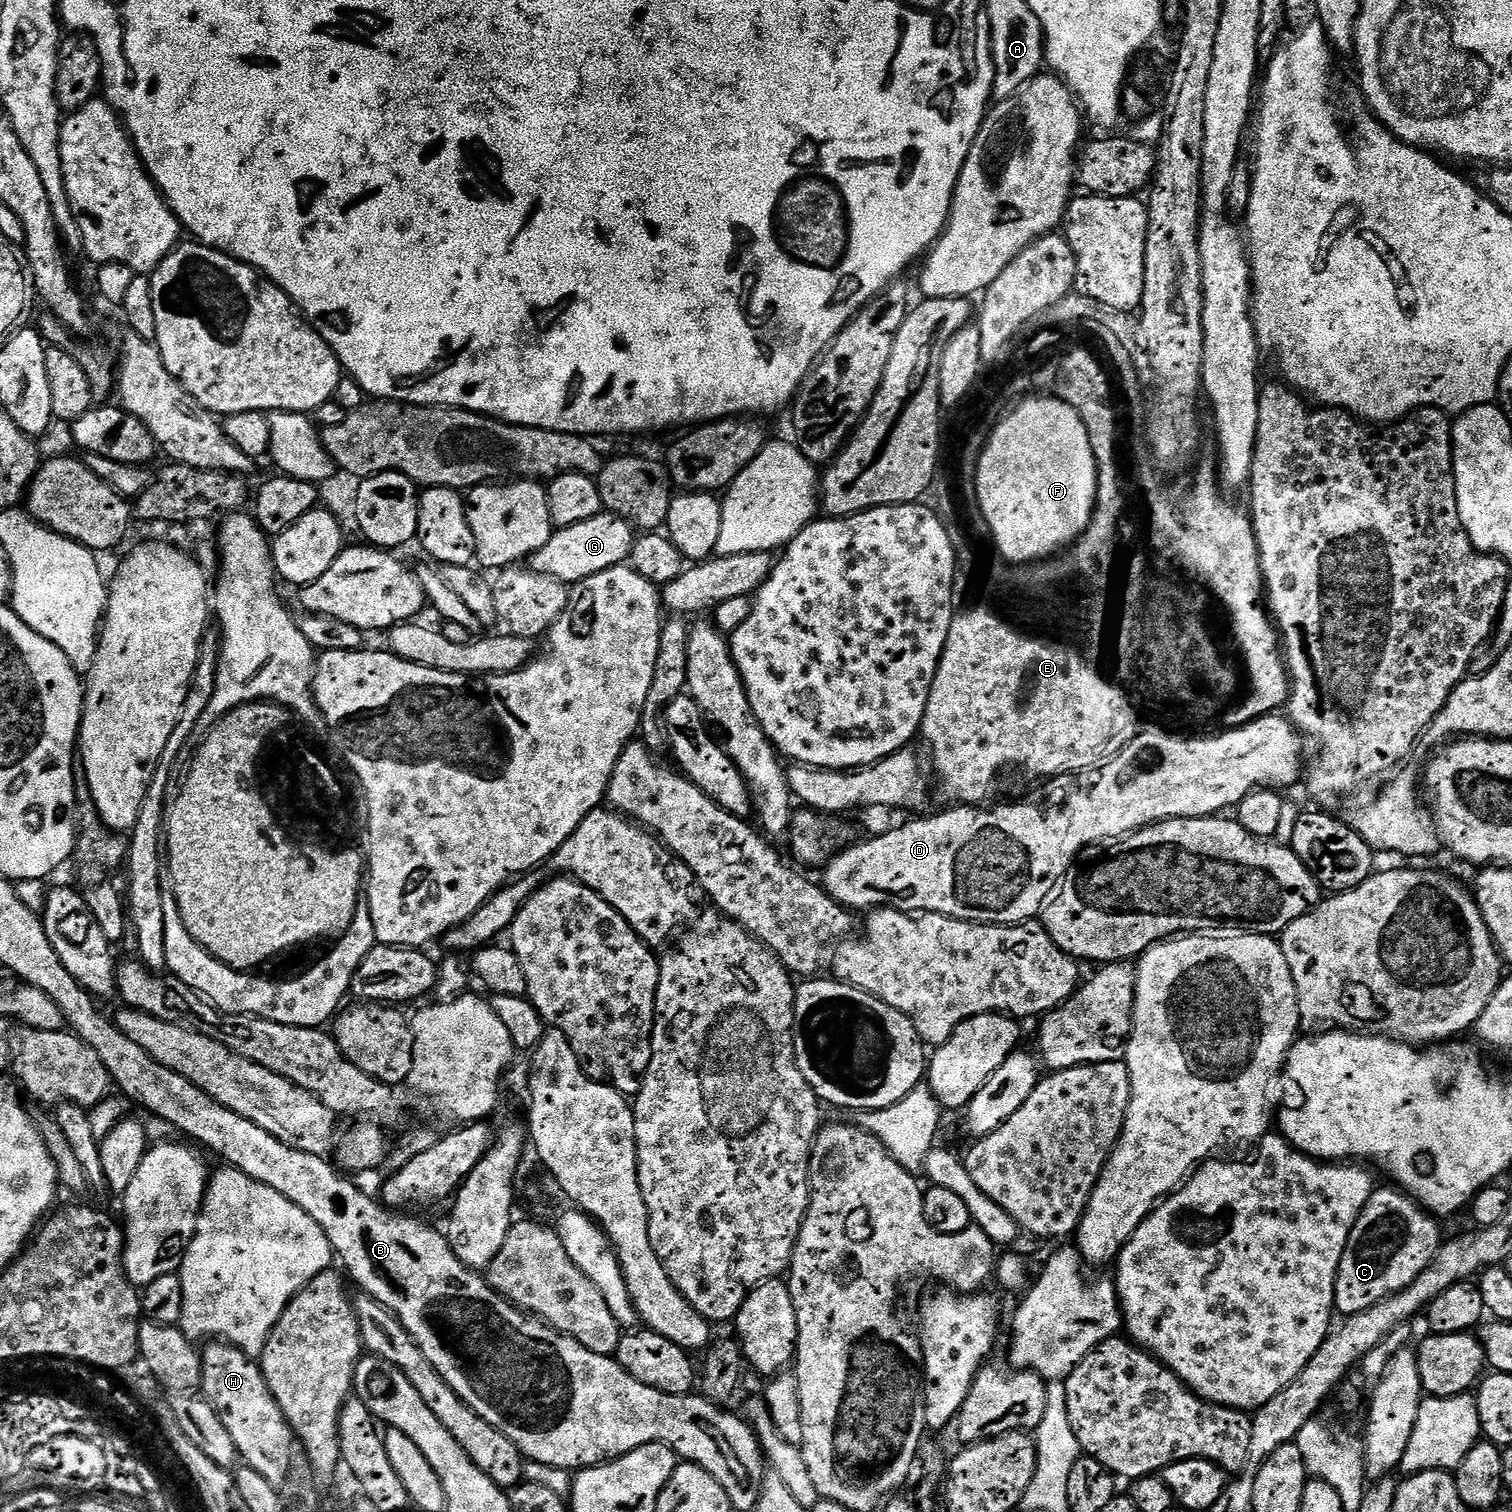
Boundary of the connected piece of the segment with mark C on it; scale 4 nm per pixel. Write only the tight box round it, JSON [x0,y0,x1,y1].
[1336,1187,1441,1317]

